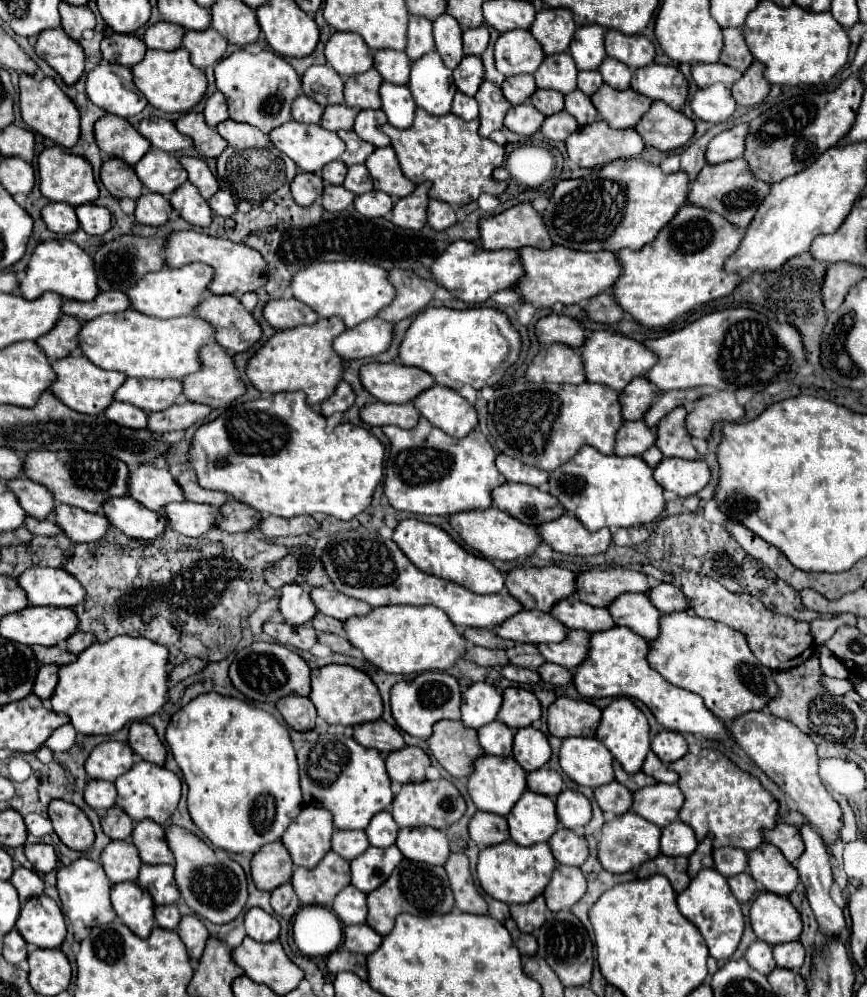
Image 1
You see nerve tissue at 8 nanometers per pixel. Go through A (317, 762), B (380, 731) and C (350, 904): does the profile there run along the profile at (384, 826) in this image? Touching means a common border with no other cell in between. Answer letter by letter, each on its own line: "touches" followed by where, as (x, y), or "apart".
A: touches (374, 816)
B: apart
C: apart

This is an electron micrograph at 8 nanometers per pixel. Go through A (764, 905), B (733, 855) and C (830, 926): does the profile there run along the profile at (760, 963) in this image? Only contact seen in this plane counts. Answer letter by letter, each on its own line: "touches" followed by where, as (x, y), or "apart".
A: touches (764, 941)
B: apart
C: apart

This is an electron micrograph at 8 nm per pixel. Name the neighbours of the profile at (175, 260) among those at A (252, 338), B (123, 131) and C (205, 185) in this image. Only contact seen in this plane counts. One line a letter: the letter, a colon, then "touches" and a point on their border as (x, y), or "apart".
A: touches (224, 293)
B: apart
C: apart

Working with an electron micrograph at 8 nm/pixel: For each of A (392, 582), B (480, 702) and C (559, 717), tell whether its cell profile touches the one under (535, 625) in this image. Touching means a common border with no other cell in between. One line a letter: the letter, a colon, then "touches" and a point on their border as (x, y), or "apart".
A: touches (508, 618)
B: apart
C: apart

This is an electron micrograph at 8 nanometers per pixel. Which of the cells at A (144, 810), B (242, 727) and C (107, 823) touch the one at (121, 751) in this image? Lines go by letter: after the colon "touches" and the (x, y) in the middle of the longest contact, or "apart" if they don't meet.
A: touches (124, 772)
B: apart
C: apart

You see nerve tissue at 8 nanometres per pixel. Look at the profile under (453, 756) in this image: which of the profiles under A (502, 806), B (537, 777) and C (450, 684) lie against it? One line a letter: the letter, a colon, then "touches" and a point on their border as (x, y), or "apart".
A: touches (473, 761)
B: apart
C: touches (439, 721)

